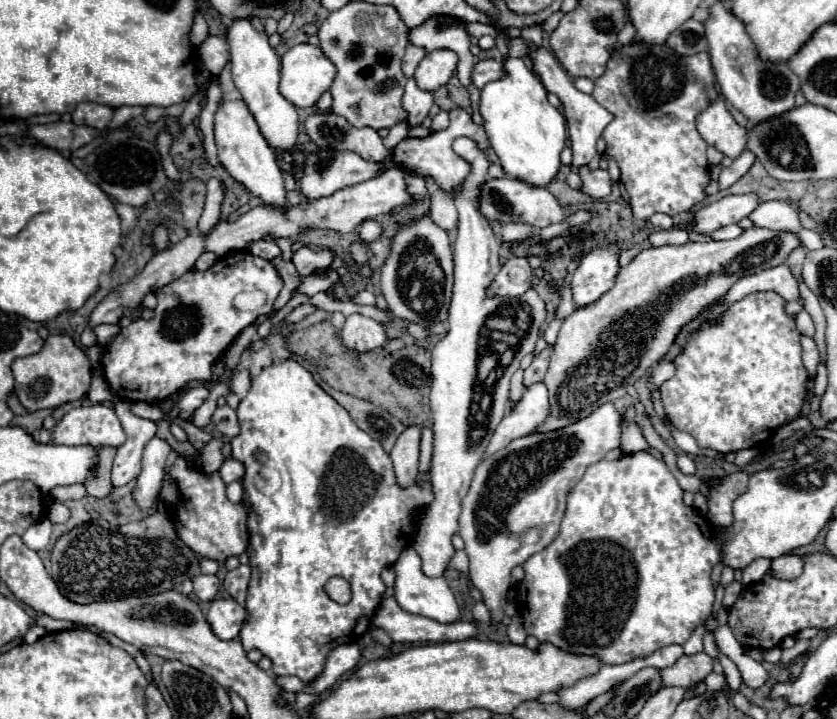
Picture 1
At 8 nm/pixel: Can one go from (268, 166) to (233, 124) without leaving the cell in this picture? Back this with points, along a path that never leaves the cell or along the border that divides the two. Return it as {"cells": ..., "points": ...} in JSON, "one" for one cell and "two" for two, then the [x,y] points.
{"cells":"one","points":[[267,161]]}

